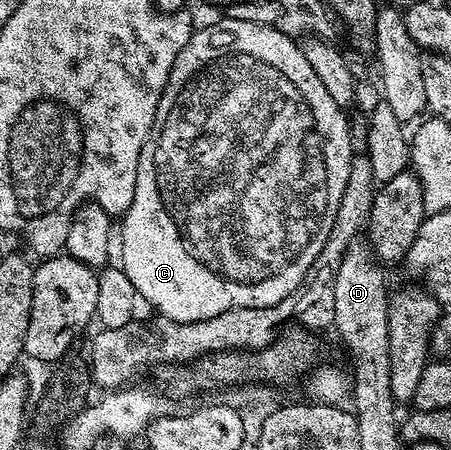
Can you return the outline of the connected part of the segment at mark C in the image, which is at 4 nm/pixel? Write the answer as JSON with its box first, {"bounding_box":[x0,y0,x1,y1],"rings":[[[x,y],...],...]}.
{"bounding_box":[121,17,352,323],"rings":[[[220,17],[216,23],[211,23],[208,27],[200,26],[189,37],[189,45],[185,45],[185,49],[181,49],[181,53],[177,53],[177,61],[173,61],[169,81],[165,85],[165,89],[161,93],[161,101],[157,105],[153,129],[141,149],[141,161],[137,163],[137,185],[133,193],[133,201],[129,205],[126,215],[121,219],[121,223],[123,223],[122,271],[136,287],[138,298],[144,304],[147,302],[149,306],[156,307],[154,310],[158,314],[164,315],[166,319],[182,323],[205,321],[211,315],[225,313],[234,307],[272,307],[277,305],[277,301],[289,297],[289,293],[293,293],[303,284],[303,278],[309,265],[313,265],[317,253],[321,253],[321,245],[325,245],[325,237],[329,237],[329,229],[333,229],[333,217],[337,217],[337,205],[341,205],[341,193],[345,193],[345,185],[349,181],[349,165],[352,154],[350,124],[344,108],[339,107],[337,101],[333,101],[333,97],[329,97],[329,89],[325,89],[325,85],[321,85],[321,77],[317,77],[317,73],[313,73],[313,65],[309,65],[309,61],[303,55],[302,46],[292,36],[282,35],[277,29],[265,25],[253,25],[253,21],[237,21],[226,17]]]}

